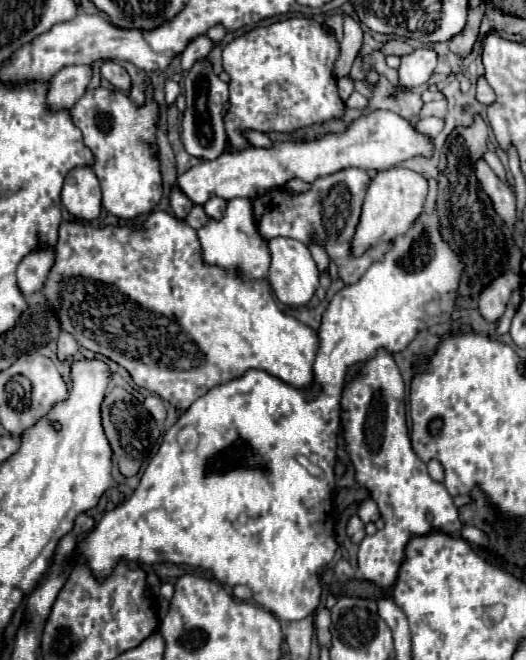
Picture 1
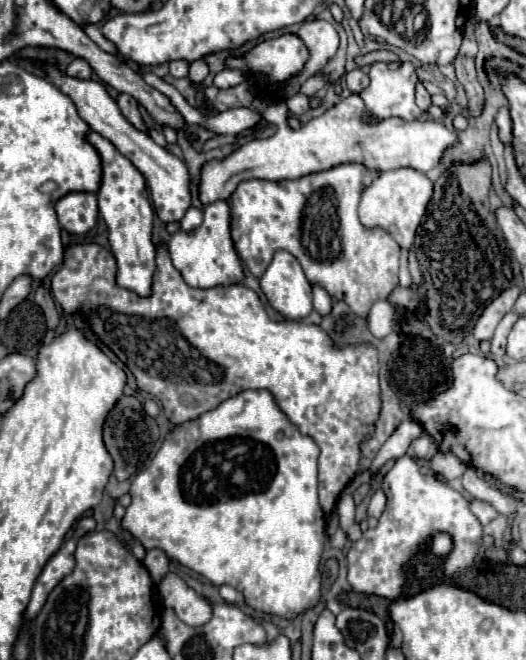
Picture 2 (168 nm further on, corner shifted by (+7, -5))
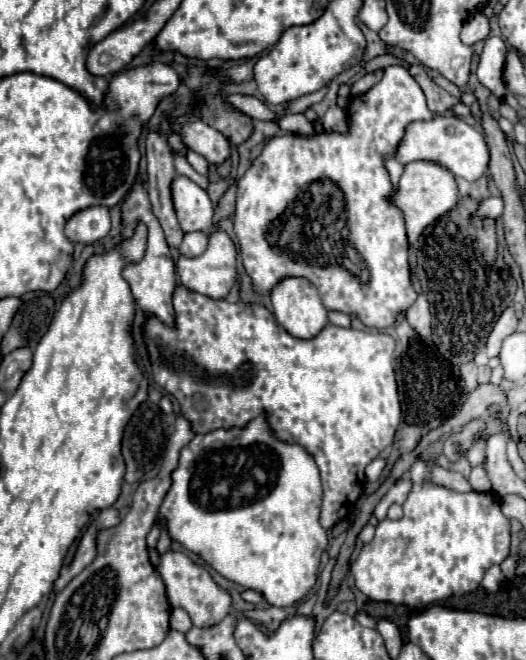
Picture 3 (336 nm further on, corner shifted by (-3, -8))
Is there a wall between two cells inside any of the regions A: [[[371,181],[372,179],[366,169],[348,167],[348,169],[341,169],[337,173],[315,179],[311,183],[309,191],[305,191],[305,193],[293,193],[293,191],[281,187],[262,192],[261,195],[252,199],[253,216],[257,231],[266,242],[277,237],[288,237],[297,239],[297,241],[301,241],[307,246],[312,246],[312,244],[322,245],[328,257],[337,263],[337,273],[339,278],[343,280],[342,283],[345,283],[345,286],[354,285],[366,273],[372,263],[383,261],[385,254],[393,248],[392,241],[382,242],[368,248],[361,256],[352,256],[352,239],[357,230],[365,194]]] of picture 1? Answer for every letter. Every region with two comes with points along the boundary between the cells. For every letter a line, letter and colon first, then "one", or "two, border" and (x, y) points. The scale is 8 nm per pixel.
A: one

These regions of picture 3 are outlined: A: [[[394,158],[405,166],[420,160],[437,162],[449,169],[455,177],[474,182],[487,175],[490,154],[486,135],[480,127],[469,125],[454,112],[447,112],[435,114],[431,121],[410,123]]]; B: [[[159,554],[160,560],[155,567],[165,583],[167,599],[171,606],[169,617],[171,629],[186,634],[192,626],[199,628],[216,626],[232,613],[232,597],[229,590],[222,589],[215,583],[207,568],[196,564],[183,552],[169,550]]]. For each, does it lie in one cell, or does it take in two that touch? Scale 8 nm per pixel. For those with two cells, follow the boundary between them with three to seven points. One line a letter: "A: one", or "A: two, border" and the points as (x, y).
A: one
B: two, border (171, 608), (181, 608), (189, 616), (193, 625)

